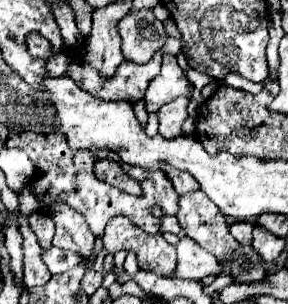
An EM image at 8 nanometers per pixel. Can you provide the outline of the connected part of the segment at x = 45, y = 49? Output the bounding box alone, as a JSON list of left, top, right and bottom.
[26,32,52,58]

